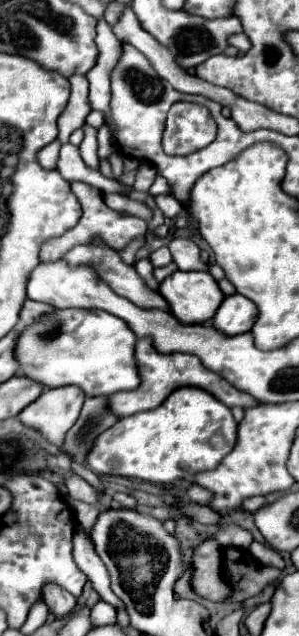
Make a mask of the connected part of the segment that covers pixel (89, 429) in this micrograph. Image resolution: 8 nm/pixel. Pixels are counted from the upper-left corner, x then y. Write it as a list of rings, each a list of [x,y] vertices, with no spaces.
[[[87,397],[79,419],[63,439],[63,445],[61,445],[63,453],[75,459],[77,463],[85,465],[87,453],[91,451],[95,437],[107,431],[119,419],[121,417],[115,417],[115,413],[107,413],[107,397]]]

